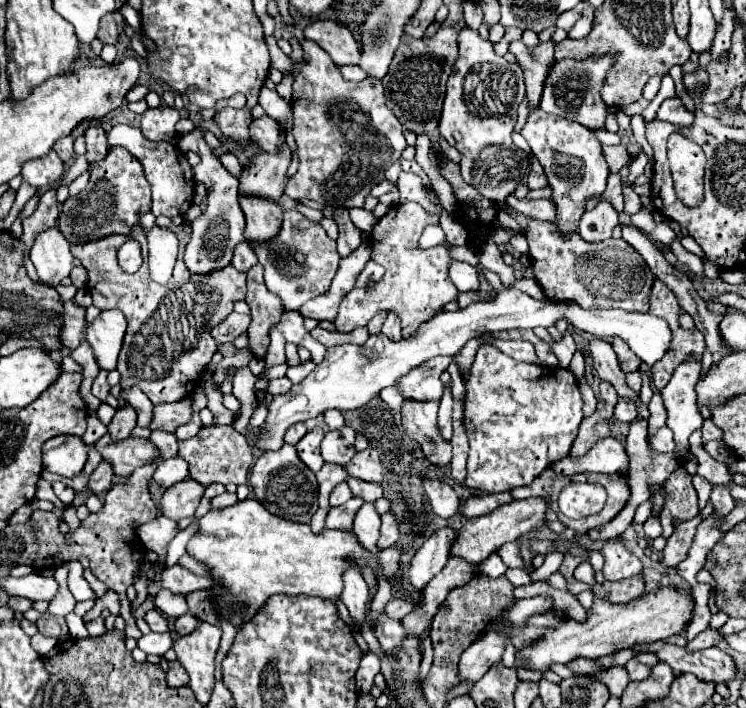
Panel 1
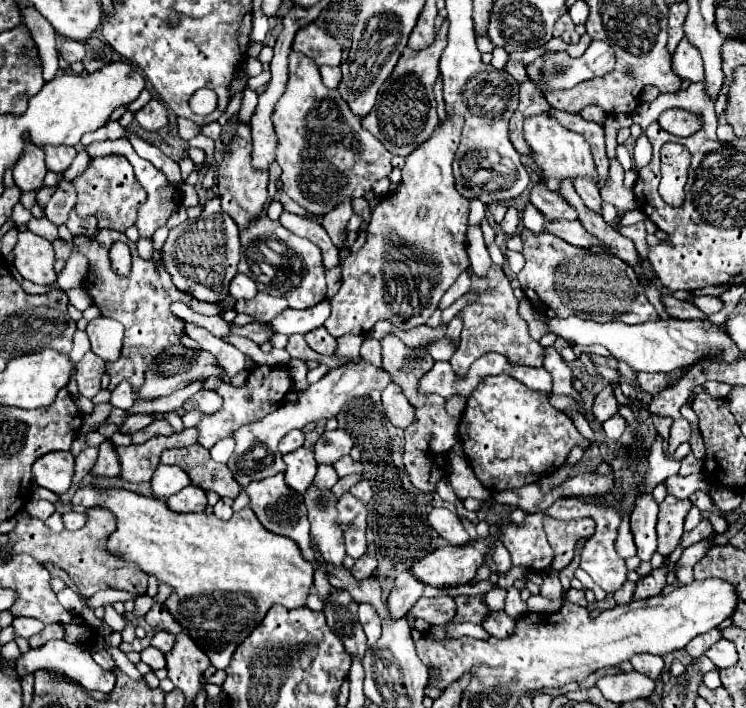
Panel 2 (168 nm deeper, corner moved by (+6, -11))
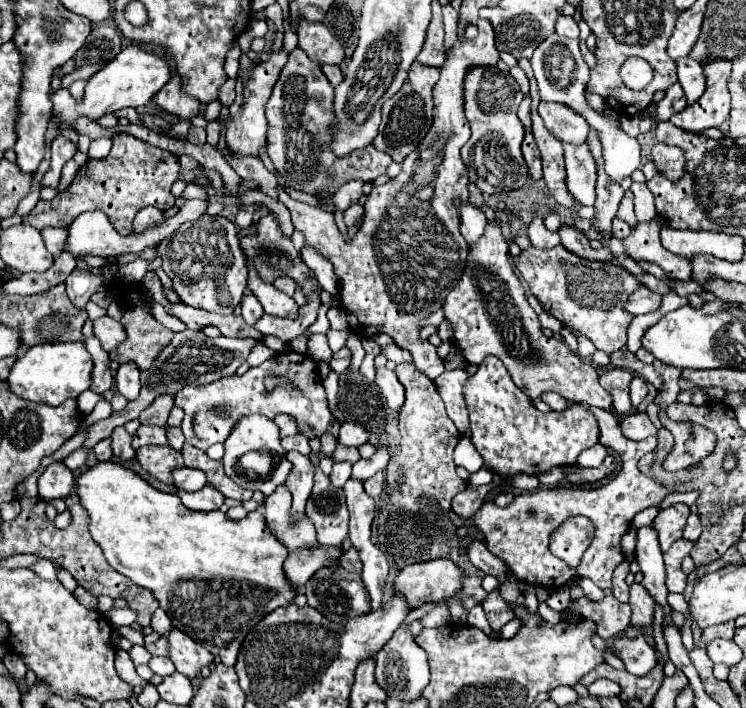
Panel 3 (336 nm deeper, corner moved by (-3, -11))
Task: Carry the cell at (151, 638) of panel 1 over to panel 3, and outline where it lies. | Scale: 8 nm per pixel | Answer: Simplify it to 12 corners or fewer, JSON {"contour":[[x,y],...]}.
{"contour":[[151,657],[149,667],[157,675],[175,673],[175,665],[167,657]]}

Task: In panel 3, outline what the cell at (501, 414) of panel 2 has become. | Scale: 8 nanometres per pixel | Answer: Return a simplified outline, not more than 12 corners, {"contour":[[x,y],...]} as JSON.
{"contour":[[491,355],[467,383],[471,441],[505,479],[573,465],[587,409],[541,413]]}

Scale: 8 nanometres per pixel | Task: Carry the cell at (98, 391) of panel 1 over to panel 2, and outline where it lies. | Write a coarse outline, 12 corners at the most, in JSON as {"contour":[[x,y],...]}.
{"contour":[[91,350],[76,363],[79,393],[101,390],[105,362]]}

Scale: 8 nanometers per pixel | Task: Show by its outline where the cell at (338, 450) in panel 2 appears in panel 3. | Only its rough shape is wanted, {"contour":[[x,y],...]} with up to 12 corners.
{"contour":[[343,423],[337,441],[359,447],[369,433],[357,423]]}

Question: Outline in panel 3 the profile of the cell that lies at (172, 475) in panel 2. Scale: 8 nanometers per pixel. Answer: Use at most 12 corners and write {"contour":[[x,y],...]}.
{"contour":[[179,467],[171,471],[173,485],[185,491],[199,491],[207,485],[199,469]]}

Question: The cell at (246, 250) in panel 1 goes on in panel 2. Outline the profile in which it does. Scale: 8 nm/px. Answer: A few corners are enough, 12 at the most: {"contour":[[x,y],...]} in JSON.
{"contour":[[238,273],[230,283],[230,295],[252,299],[258,293],[256,283]]}

